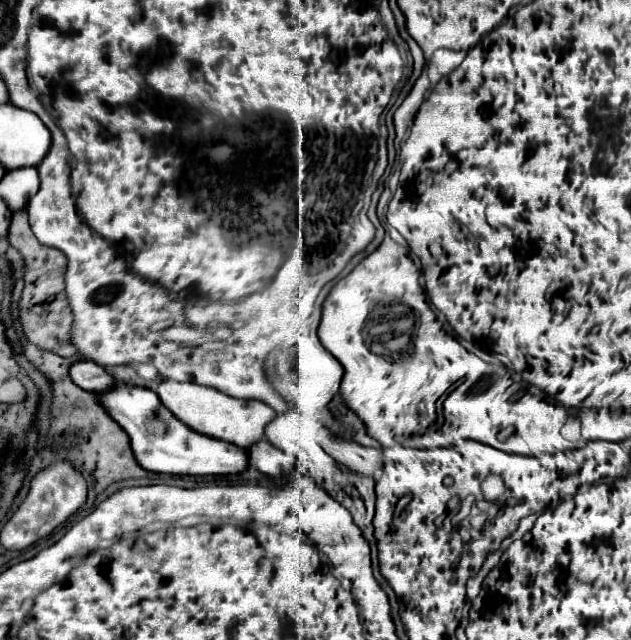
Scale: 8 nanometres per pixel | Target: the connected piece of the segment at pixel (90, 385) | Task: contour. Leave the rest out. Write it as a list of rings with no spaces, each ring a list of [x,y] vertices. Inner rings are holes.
[[[75,361],[69,367],[69,375],[81,389],[91,393],[103,393],[113,385],[113,377],[109,377],[105,369],[93,361]]]

